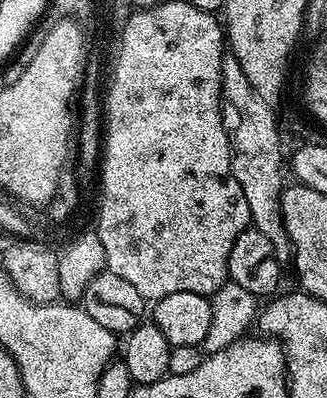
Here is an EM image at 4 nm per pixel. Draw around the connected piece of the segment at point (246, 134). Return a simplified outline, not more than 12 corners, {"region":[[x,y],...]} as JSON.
{"region":[[224,55],[223,125],[251,224],[292,263],[272,105]]}

